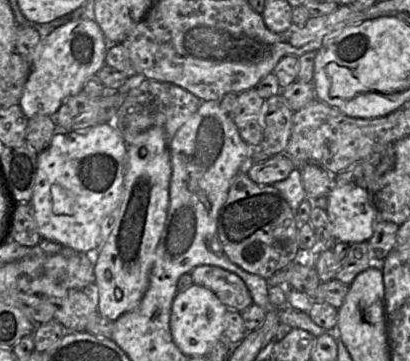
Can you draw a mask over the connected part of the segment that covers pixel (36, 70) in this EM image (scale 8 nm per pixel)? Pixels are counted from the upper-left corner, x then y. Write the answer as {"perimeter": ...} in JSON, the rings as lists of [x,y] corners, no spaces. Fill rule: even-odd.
{"perimeter":[[[88,18],[72,20],[43,37],[35,49],[30,74],[18,103],[24,115],[28,119],[54,115],[62,103],[80,93],[85,81],[105,64],[108,46],[98,24]]]}

